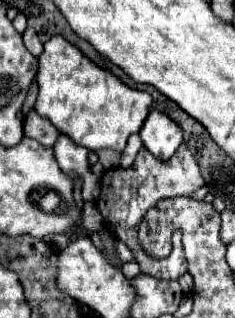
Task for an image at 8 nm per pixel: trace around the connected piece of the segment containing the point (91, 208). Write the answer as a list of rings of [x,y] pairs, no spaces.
[[[84,203],[83,227],[89,232],[99,232],[104,227],[103,217],[95,204]]]

